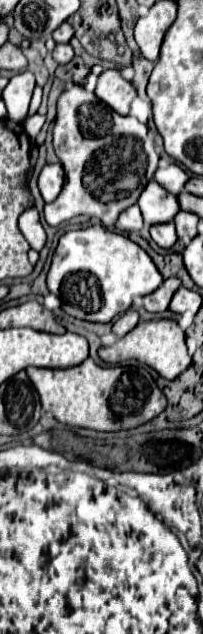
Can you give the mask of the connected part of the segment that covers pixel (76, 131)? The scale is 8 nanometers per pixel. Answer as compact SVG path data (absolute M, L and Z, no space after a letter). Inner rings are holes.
M78 84L68 88L58 100L54 148L64 166L66 182L60 196L44 206L50 226L86 214L98 218L106 228L114 228L118 214L132 206L146 182L152 180L160 160L148 138L146 124L132 116L120 116Z

